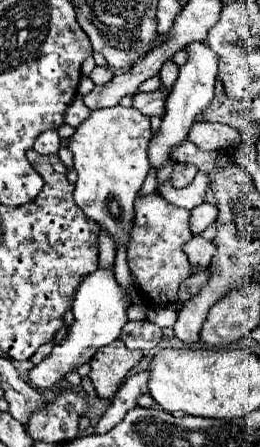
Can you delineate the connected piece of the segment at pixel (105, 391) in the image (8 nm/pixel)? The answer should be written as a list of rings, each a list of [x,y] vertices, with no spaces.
[[[115,339],[111,345],[99,349],[99,353],[95,353],[95,359],[89,361],[89,377],[95,385],[97,395],[111,399],[117,393],[123,377],[139,363],[141,355],[141,351],[127,349],[121,339]]]

